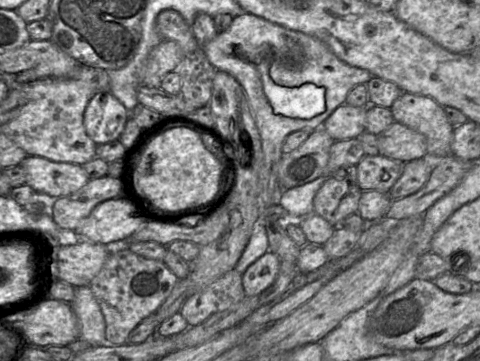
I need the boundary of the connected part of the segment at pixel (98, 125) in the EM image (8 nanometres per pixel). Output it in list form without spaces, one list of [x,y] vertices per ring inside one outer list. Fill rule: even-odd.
[[[100,91],[89,101],[84,112],[84,127],[96,145],[119,139],[130,113],[111,93]]]

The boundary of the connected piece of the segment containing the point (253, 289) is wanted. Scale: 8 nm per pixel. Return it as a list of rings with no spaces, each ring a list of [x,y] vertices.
[[[267,251],[242,274],[242,285],[246,296],[259,296],[275,282],[281,260],[271,251]]]

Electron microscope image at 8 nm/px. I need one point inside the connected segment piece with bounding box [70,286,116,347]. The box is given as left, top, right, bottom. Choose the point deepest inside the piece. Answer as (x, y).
(92, 326)

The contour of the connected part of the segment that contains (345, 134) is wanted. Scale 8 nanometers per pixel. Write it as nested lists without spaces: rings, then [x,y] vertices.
[[[346,103],[336,108],[324,121],[323,128],[335,141],[356,138],[366,130],[367,107]]]

